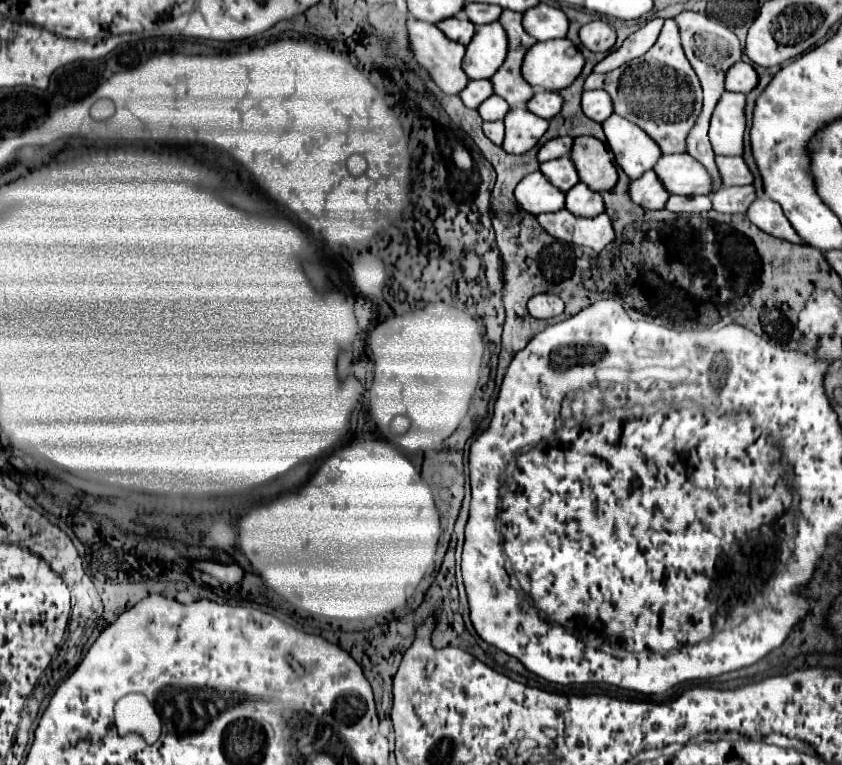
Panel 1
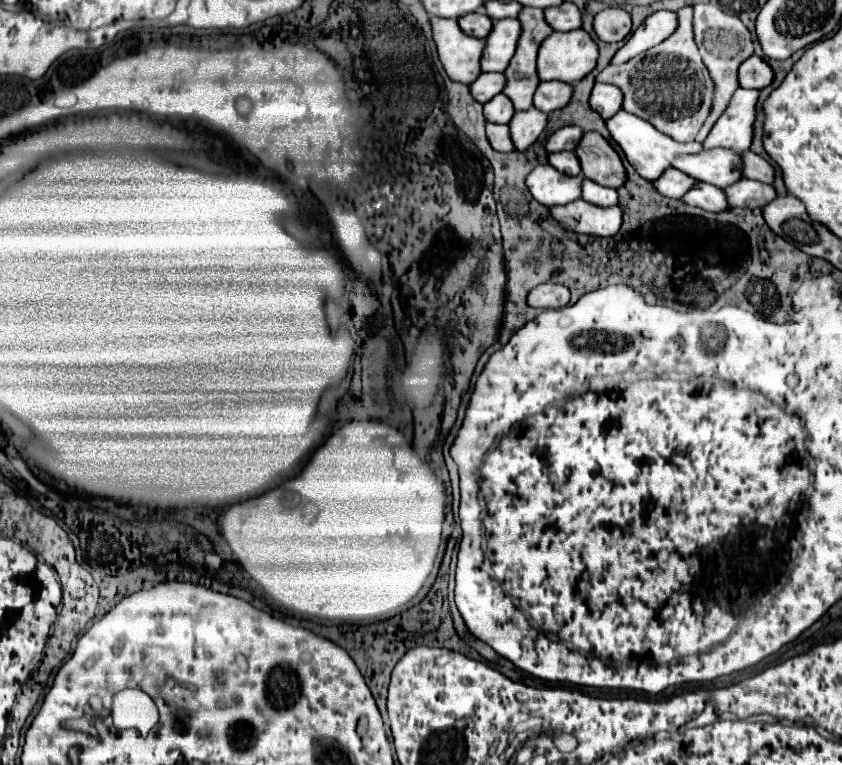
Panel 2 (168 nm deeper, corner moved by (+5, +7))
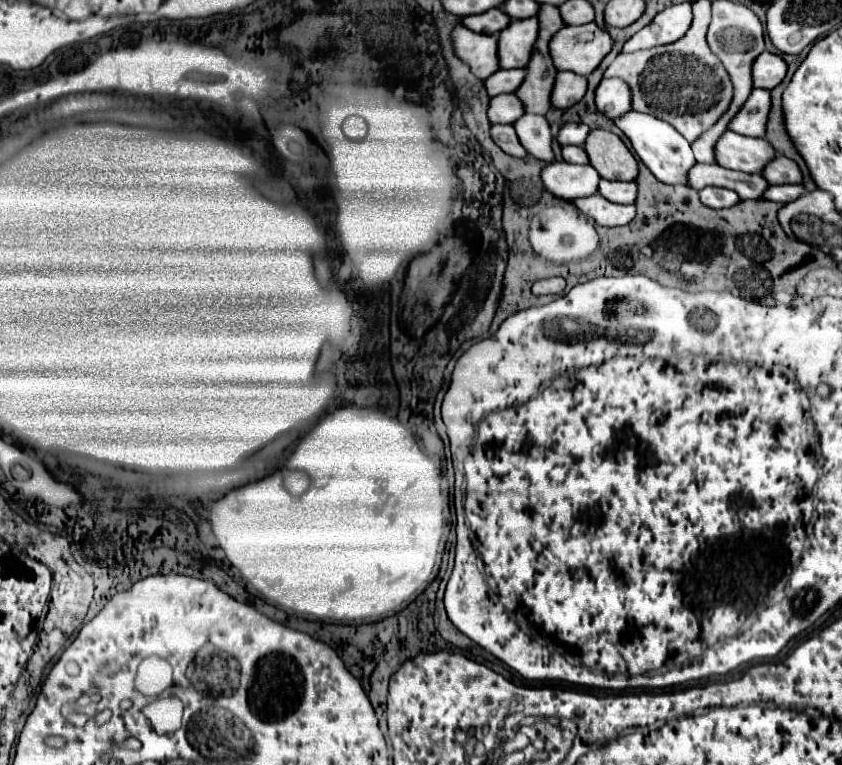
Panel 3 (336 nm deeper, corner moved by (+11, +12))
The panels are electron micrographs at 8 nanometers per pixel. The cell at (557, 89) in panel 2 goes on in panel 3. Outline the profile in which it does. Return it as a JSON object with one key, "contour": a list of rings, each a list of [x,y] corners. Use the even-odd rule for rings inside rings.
{"contour":[[[561,71],[557,75],[555,87],[553,87],[553,107],[571,107],[575,103],[579,103],[587,93],[587,77],[577,75],[573,71]]]}

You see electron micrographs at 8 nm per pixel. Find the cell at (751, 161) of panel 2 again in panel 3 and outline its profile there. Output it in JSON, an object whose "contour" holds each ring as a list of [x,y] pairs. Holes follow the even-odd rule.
{"contour":[[[789,157],[773,159],[773,161],[763,169],[763,177],[765,177],[771,185],[801,183],[801,181],[803,181],[803,173],[801,173],[799,165],[797,165],[793,159],[789,159]]]}

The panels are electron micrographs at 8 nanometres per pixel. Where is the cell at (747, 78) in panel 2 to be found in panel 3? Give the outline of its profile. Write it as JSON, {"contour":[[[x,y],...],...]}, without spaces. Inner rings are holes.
{"contour":[[[765,51],[753,63],[753,85],[755,87],[773,89],[785,79],[785,75],[787,75],[787,63],[775,53]]]}

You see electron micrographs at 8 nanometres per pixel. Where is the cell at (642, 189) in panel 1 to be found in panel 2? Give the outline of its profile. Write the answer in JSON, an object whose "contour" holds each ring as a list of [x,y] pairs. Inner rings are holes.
{"contour":[[[667,168],[667,172],[663,172],[663,176],[659,176],[659,180],[651,182],[653,190],[665,198],[681,198],[693,184],[695,184],[693,178],[689,178],[687,174],[675,170],[675,168]]]}

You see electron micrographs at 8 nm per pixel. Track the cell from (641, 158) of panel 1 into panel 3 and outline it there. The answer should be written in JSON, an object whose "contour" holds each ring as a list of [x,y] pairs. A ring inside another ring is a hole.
{"contour":[[[629,111],[623,117],[615,119],[615,125],[629,137],[635,155],[651,169],[651,173],[659,181],[671,183],[671,185],[687,185],[687,173],[697,163],[697,159],[691,151],[689,141],[675,127],[671,127],[663,119],[657,119],[647,113],[637,113],[637,111]]]}

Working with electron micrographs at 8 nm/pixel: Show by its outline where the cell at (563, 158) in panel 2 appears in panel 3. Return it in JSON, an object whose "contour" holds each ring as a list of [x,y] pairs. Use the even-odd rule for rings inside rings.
{"contour":[[[567,145],[567,147],[563,147],[563,159],[567,163],[577,163],[577,165],[589,163],[589,157],[587,157],[585,149],[579,147],[579,145]]]}

